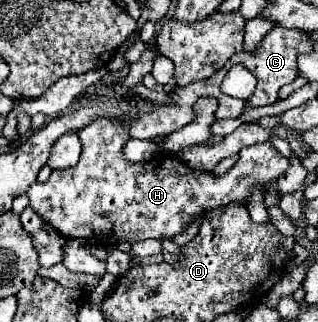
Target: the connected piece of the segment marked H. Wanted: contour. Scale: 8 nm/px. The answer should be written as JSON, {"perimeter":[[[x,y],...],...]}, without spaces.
{"perimeter":[[[98,119],[82,133],[80,161],[72,169],[52,171],[46,183],[34,183],[26,191],[30,207],[62,237],[100,239],[110,247],[122,239],[136,243],[140,239],[174,237],[184,231],[198,215],[228,205],[232,201],[248,203],[248,187],[276,181],[288,167],[288,159],[272,143],[250,145],[242,149],[238,163],[224,175],[198,173],[184,165],[176,155],[158,155],[152,161],[132,163],[122,157],[122,147],[130,139],[128,125],[120,121]]]}

